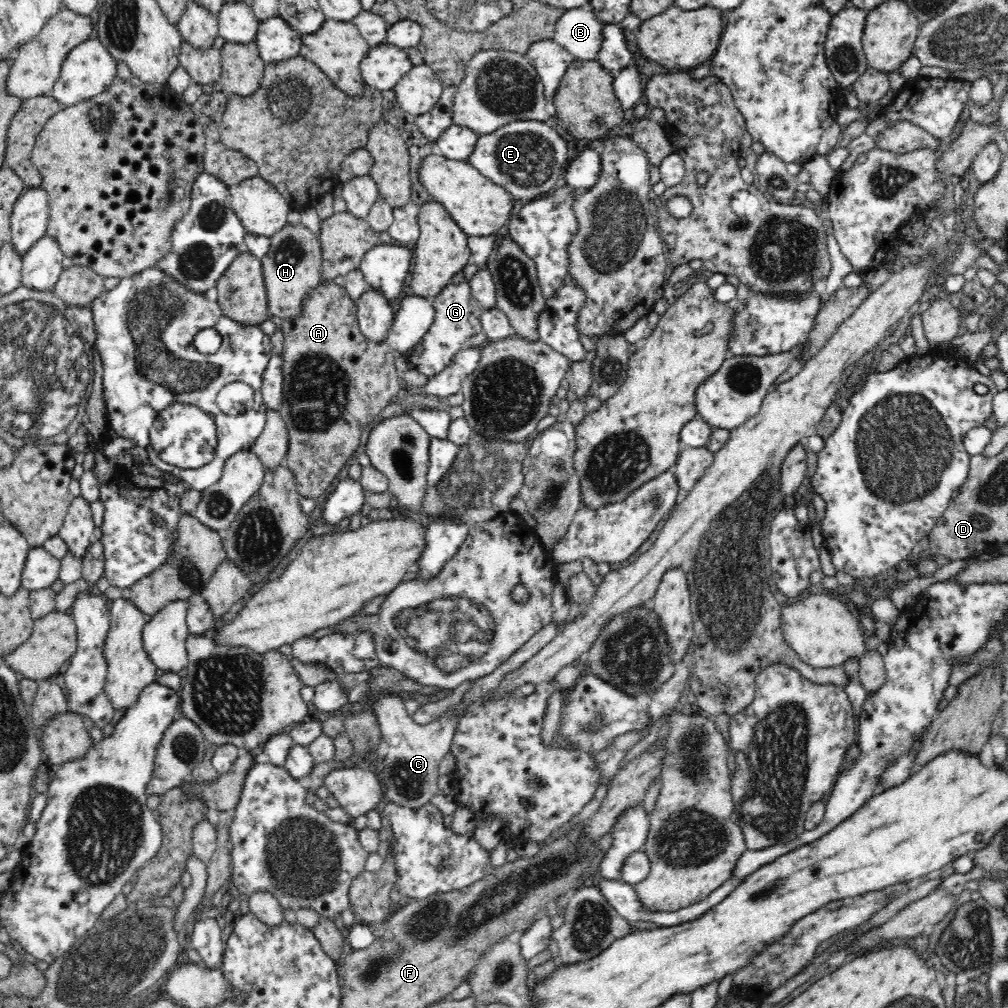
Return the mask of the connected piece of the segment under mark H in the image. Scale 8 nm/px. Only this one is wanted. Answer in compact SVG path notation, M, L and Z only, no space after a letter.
M287 222L284 228L269 239L268 252L259 258L267 296L267 309L271 316L279 316L282 319L295 317L300 312L304 295L307 295L307 292L310 292L322 279L320 241L318 235L301 222Z

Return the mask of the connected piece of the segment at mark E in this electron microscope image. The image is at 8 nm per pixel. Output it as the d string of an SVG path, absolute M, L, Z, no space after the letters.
M514 120L491 134L478 136L468 164L484 178L503 188L512 200L542 198L560 180L562 171L573 154L572 143L563 139L556 129L540 120Z

